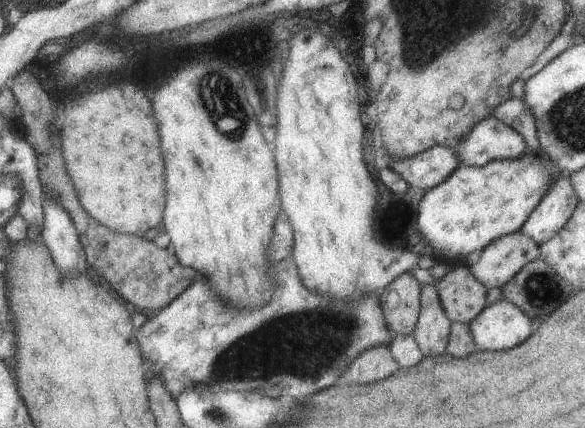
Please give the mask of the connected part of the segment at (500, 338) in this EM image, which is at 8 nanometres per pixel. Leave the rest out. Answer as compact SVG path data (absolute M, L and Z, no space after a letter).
M505 299L485 306L467 324L477 349L509 349L531 335L529 316Z

